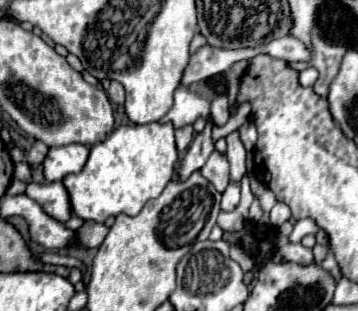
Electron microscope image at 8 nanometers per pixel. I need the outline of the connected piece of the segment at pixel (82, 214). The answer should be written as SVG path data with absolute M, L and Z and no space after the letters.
M172 123L122 125L114 129L104 143L90 149L88 161L80 173L66 175L62 185L70 195L72 215L86 221L106 221L110 215L138 215L142 207L158 197L174 175L178 151L174 145Z

